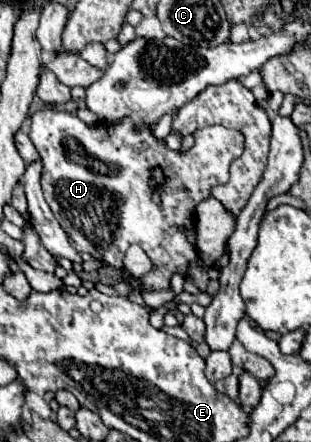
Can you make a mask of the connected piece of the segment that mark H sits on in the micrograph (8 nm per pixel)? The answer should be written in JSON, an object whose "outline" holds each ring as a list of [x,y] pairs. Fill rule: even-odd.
{"outline":[[[53,109],[31,115],[29,137],[43,161],[41,187],[45,201],[59,225],[69,235],[71,245],[77,251],[89,253],[97,261],[115,267],[121,281],[135,281],[139,289],[151,293],[169,289],[171,277],[175,273],[185,277],[191,261],[199,259],[197,245],[189,243],[187,239],[187,231],[195,233],[197,203],[211,195],[211,187],[223,185],[227,181],[229,165],[237,159],[237,143],[243,143],[243,135],[239,131],[227,129],[223,125],[211,125],[195,131],[195,145],[189,151],[171,151],[165,139],[157,139],[149,127],[137,127],[131,117],[125,117],[119,123],[87,125],[73,113]],[[153,193],[159,193],[161,205],[153,203]],[[133,243],[137,243],[153,261],[153,269],[141,277],[133,277],[123,263],[125,253]]]}

